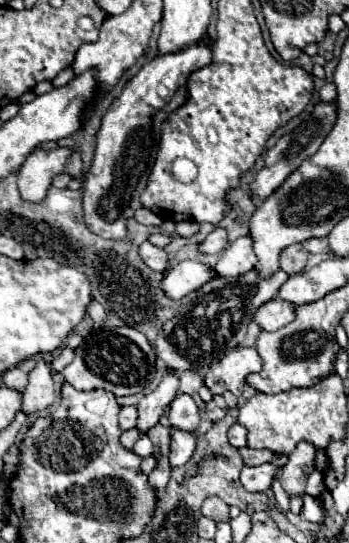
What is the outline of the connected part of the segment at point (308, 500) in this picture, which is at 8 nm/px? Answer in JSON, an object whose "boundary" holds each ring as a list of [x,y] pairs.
{"boundary":[[[305,496],[303,500],[303,512],[301,512],[301,518],[307,520],[307,522],[317,522],[321,524],[323,522],[323,504],[319,498],[313,498],[313,496]]]}

